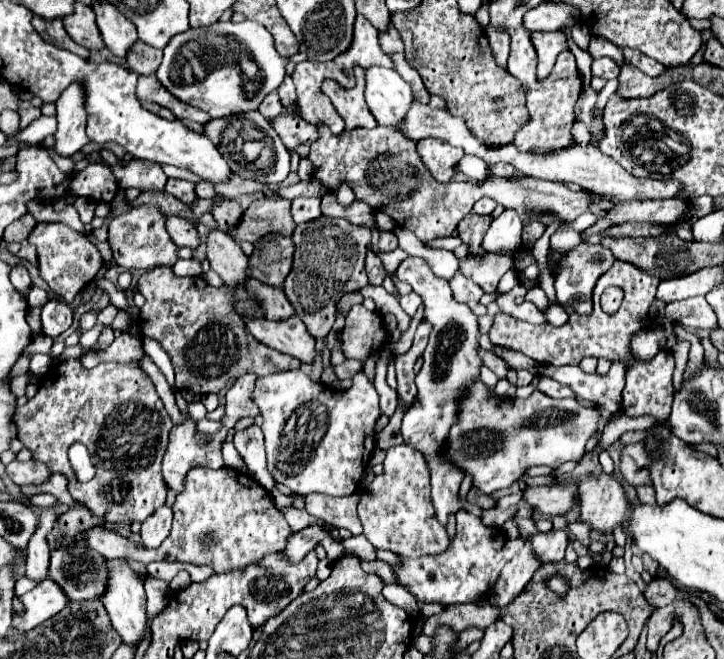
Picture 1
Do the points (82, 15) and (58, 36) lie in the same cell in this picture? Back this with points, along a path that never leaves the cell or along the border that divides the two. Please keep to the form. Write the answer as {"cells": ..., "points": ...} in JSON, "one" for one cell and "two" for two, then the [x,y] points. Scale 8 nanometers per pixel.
{"cells":"two","points":[[62,18],[66,33],[68,33],[68,35],[76,43],[79,43],[80,45],[82,45],[82,47],[86,47],[86,49],[89,50]]}

